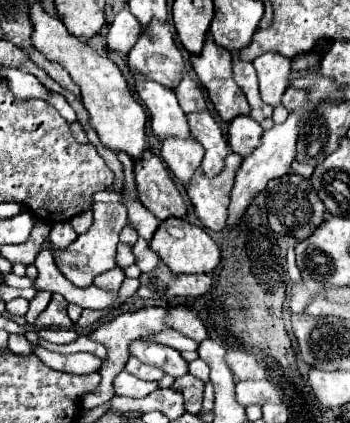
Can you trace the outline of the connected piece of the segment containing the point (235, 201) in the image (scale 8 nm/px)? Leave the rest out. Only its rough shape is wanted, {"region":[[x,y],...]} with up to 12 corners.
{"region":[[298,119],[264,131],[246,157],[230,191],[228,227],[270,179],[290,171],[296,157]]}

